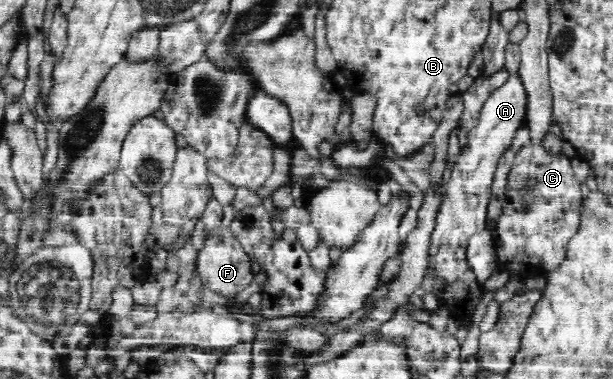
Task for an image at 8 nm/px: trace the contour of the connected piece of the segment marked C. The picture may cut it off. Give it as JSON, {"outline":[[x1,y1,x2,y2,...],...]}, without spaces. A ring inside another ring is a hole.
{"outline":[[543,145,524,146,508,176,503,216,497,222,496,258,503,262,521,260,525,264,541,266,548,273,565,262,568,242,580,228,583,200,580,186,571,158,564,152,553,155],[521,200,532,205,529,212,521,212]]}

